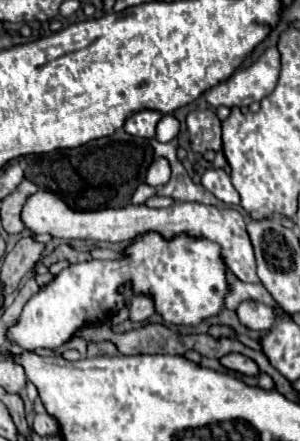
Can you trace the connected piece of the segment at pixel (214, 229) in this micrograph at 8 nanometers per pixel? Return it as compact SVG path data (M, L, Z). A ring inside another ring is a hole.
M39 189L21 209L23 225L33 233L49 233L57 239L87 239L87 241L109 241L109 243L131 243L135 237L143 233L159 233L163 239L171 239L177 235L189 237L205 237L219 245L223 263L229 271L233 271L245 283L257 283L259 277L255 273L255 257L249 235L245 231L243 215L231 207L215 207L203 203L173 203L167 209L151 209L147 205L127 205L117 209L101 209L101 211L73 211L65 201L61 201L51 191Z

